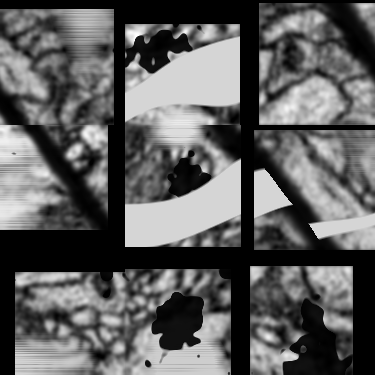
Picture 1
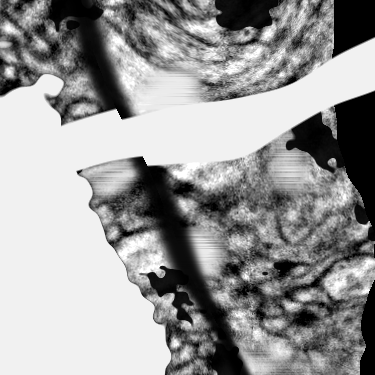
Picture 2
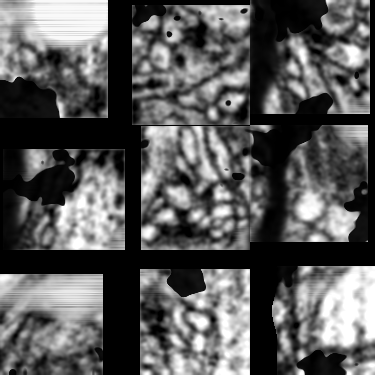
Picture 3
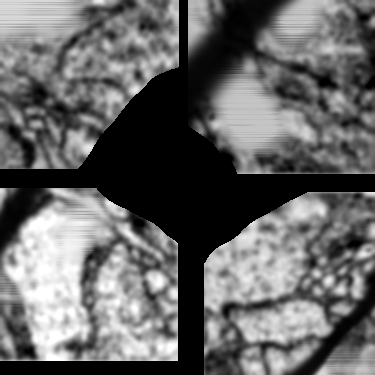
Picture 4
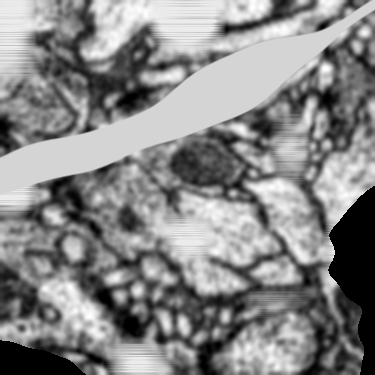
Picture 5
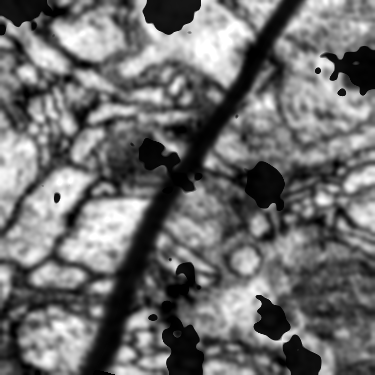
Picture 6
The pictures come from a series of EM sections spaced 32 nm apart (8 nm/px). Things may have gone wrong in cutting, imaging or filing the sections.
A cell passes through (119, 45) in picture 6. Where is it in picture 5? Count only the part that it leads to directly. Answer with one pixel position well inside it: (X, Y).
(234, 0)

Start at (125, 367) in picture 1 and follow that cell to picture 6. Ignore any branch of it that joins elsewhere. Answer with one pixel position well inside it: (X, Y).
(42, 219)

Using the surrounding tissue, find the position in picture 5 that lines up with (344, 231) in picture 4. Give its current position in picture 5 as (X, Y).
(342, 103)

